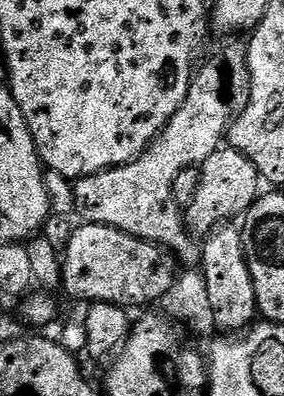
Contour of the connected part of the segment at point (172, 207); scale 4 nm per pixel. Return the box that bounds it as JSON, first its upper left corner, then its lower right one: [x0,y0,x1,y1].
[73,39,250,266]

